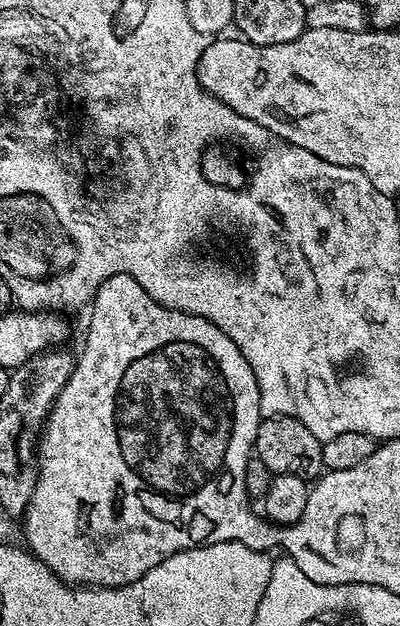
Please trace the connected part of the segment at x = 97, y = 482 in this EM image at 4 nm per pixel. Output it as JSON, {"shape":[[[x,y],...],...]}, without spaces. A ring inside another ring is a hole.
{"shape":[[[119,274],[118,276],[110,276],[110,280],[106,280],[96,290],[96,297],[90,303],[90,311],[92,315],[88,318],[88,335],[84,338],[84,347],[80,350],[80,358],[75,359],[72,375],[67,384],[62,388],[62,392],[56,397],[56,403],[53,404],[48,419],[40,432],[38,439],[38,469],[36,471],[36,483],[34,490],[28,501],[28,506],[22,515],[24,521],[24,538],[28,541],[27,549],[37,562],[41,562],[50,573],[58,576],[62,581],[70,586],[125,586],[134,580],[138,580],[142,576],[146,576],[146,572],[150,572],[150,568],[154,568],[166,560],[170,556],[174,556],[179,550],[193,550],[196,546],[209,546],[210,544],[218,544],[219,542],[241,542],[247,546],[252,546],[254,540],[254,528],[248,523],[248,517],[254,511],[253,503],[247,494],[246,484],[244,483],[244,473],[250,457],[250,451],[253,449],[256,441],[256,433],[262,421],[260,412],[260,393],[258,392],[258,380],[254,380],[254,372],[250,368],[250,364],[246,364],[246,356],[242,356],[242,352],[238,352],[238,344],[234,344],[234,340],[230,340],[230,336],[226,336],[226,332],[222,332],[222,328],[218,328],[214,324],[210,324],[210,320],[202,320],[202,316],[190,316],[181,310],[171,310],[162,304],[158,304],[146,292],[146,288],[142,288],[142,284],[138,284],[138,280],[134,280],[134,276],[129,274]]]}

